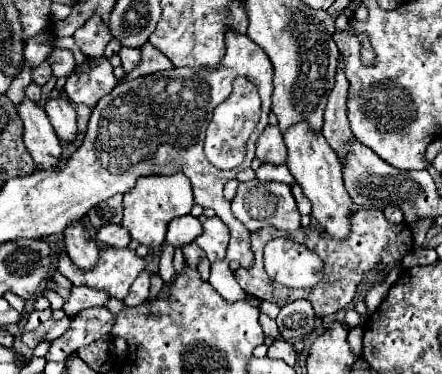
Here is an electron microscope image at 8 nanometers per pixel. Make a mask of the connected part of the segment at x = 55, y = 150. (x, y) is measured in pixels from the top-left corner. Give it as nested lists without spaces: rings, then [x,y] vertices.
[[[27,100],[17,106],[23,120],[23,142],[39,170],[55,170],[61,160],[61,144],[49,126],[47,114],[35,102]]]

